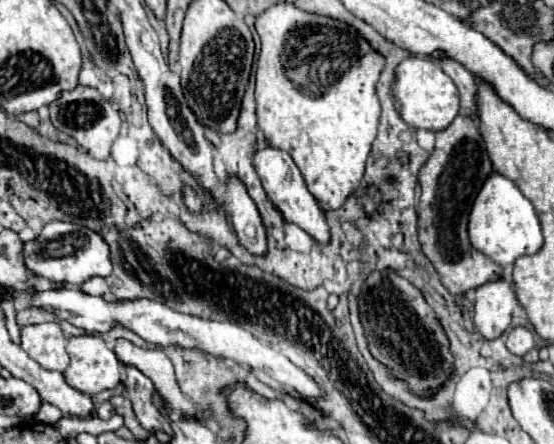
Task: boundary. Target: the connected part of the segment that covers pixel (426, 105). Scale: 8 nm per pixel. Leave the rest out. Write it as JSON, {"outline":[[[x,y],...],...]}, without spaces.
{"outline":[[[410,56],[396,68],[396,88],[394,96],[402,102],[402,120],[412,128],[426,128],[432,132],[440,132],[448,128],[448,124],[456,118],[460,110],[458,88],[452,78],[444,74],[440,64],[432,58]]]}

